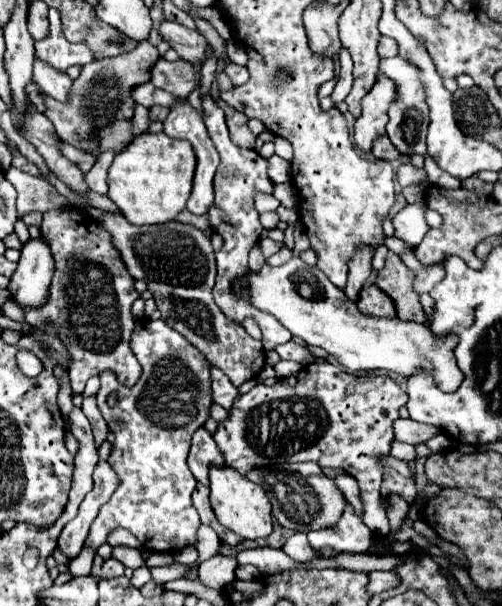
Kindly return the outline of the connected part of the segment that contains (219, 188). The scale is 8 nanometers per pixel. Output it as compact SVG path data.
M211 93L203 95L201 103L203 103L203 119L205 119L205 125L209 129L209 137L213 139L213 143L221 155L219 173L217 173L217 179L213 181L215 183L215 203L209 209L209 221L211 221L213 229L225 239L223 249L219 253L215 253L215 257L217 257L217 281L213 287L213 299L215 299L217 307L223 311L223 315L227 315L227 319L231 319L235 323L243 323L245 319L253 319L263 333L263 349L273 349L279 343L289 341L291 333L287 329L283 329L283 325L277 323L271 315L255 311L255 307L245 303L243 299L231 297L231 281L249 271L247 253L249 253L251 245L255 245L259 241L259 233L263 229L259 223L259 213L253 207L253 193L255 191L271 193L273 181L267 177L267 161L257 151L241 149L241 147L231 143L229 131L225 125L225 113L223 113L223 109L217 107Z

